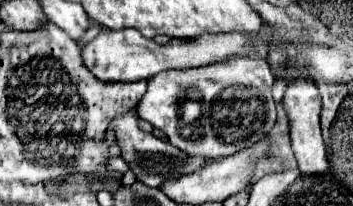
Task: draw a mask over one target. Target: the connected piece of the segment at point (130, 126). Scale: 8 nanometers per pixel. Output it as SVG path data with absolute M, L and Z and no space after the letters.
M128 110L124 114L118 114L110 120L108 128L112 128L116 132L116 144L120 146L122 150L122 158L126 160L126 164L130 166L130 170L136 174L136 178L148 186L162 186L166 180L172 180L172 178L180 178L184 174L190 174L192 170L200 168L206 160L200 158L200 156L188 156L184 154L182 150L174 148L170 142L164 142L164 140L158 140L154 134L148 134L148 132L142 132L140 126L138 126L138 114L136 110Z

